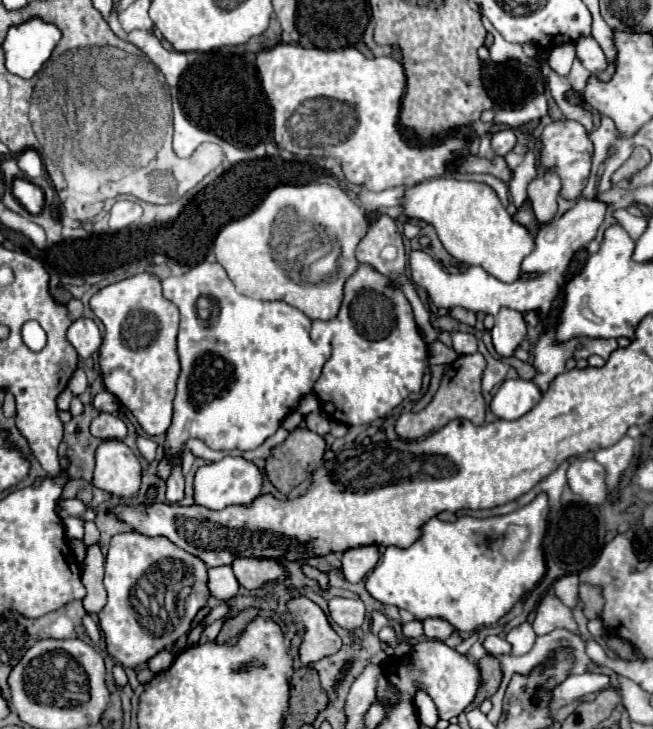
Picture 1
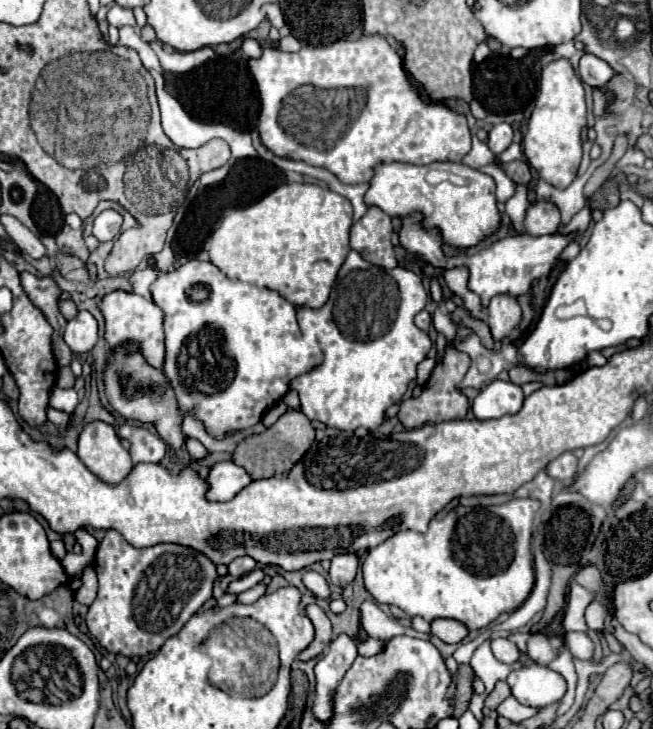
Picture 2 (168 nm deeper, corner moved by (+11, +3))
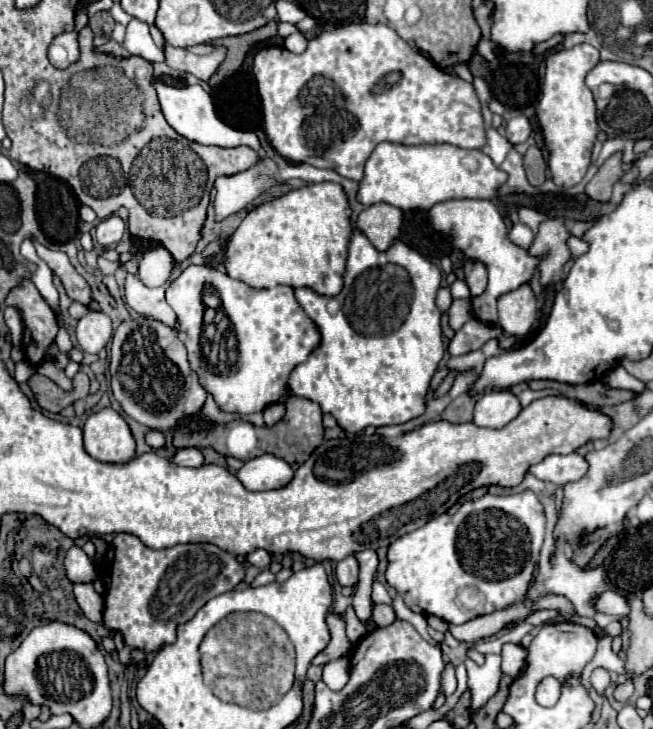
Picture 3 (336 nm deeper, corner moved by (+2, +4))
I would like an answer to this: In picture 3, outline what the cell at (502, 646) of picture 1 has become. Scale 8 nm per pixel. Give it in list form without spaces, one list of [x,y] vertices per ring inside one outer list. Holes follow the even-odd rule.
[[[508,642],[502,648],[502,672],[512,678],[518,678],[518,674],[522,674],[522,670],[526,668],[526,654],[526,648]]]

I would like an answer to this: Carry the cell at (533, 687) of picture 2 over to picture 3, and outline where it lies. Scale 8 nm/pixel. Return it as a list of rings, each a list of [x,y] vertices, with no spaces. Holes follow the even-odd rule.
[[[544,678],[542,682],[538,682],[536,702],[542,706],[554,706],[560,692],[562,692],[562,682],[558,682],[556,678]]]

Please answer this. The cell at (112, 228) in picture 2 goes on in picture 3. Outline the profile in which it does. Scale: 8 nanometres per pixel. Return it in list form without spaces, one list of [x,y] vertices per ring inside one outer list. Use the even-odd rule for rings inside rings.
[[[112,214],[110,218],[102,220],[98,226],[96,226],[96,242],[102,246],[102,248],[114,248],[122,236],[124,236],[124,230],[126,230],[126,224],[120,216]]]

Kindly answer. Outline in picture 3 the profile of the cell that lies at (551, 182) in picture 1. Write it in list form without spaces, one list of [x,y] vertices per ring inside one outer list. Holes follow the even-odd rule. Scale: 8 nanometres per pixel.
[[[546,218],[538,234],[534,236],[534,242],[530,246],[530,254],[540,256],[540,282],[546,286],[556,272],[562,270],[562,266],[570,260],[570,248],[566,244],[570,236],[568,224],[564,218]]]

